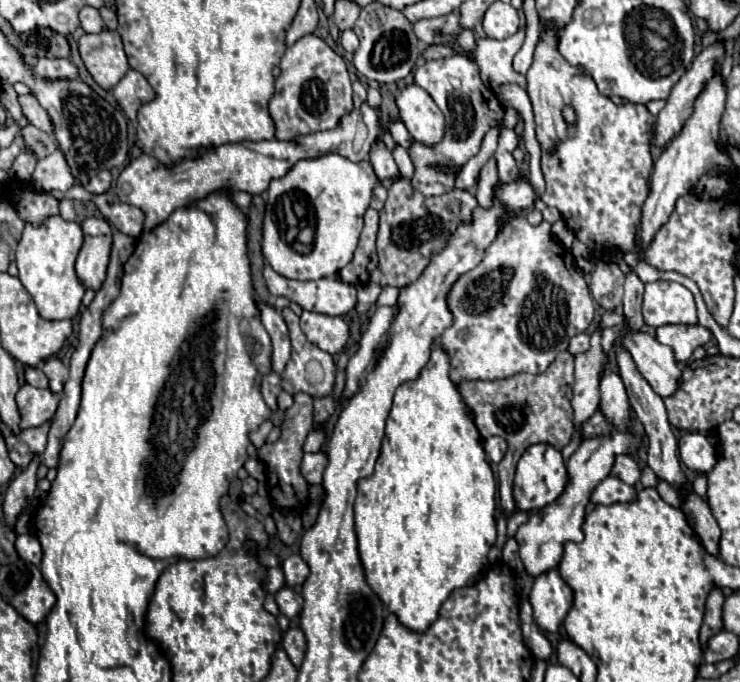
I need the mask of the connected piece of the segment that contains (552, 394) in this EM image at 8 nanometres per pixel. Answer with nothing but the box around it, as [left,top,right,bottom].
[458,352,574,512]

